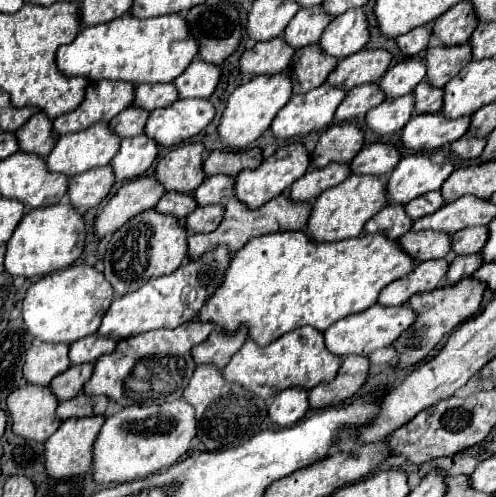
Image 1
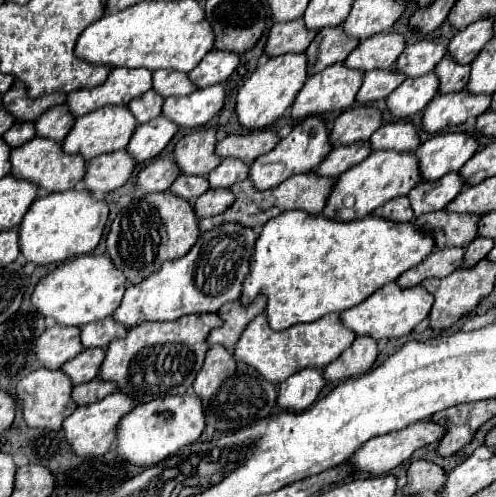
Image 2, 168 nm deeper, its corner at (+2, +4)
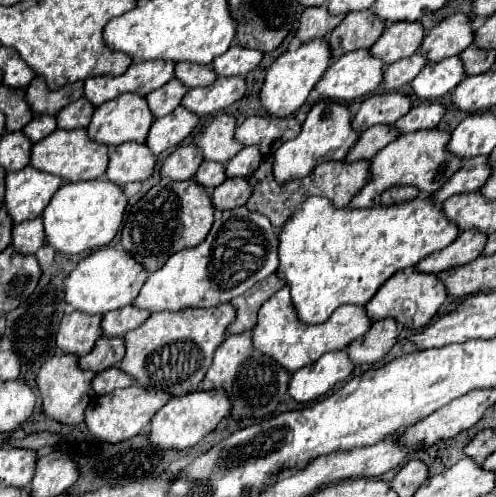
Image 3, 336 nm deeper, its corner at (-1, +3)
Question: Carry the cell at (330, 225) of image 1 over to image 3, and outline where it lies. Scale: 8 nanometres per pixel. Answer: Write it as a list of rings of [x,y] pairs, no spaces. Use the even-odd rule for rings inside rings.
[[[420,130],[412,134],[398,136],[394,142],[384,146],[372,160],[370,160],[370,178],[364,188],[350,200],[348,208],[374,208],[380,206],[380,194],[394,188],[394,186],[416,186],[420,192],[434,192],[444,184],[452,172],[456,172],[462,164],[460,158],[452,156],[446,150],[450,140],[448,132],[440,130]]]

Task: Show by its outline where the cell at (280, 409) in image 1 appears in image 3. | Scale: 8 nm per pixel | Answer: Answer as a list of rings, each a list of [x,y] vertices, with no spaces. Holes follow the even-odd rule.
[[[328,352],[316,364],[308,364],[306,368],[300,368],[300,372],[292,374],[288,394],[296,402],[312,402],[326,392],[330,392],[336,382],[342,382],[350,376],[352,362],[348,360],[346,352]]]

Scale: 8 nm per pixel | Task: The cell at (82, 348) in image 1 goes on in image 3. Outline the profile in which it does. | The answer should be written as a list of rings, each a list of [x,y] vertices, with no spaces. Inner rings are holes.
[[[126,306],[122,310],[108,312],[100,322],[102,336],[104,338],[122,338],[128,330],[136,330],[136,326],[140,326],[148,316],[150,316],[150,312],[138,310],[134,306]]]

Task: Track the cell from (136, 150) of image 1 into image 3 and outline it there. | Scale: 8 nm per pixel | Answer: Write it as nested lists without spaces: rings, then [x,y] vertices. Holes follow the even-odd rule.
[[[178,106],[168,116],[154,120],[146,138],[146,146],[150,148],[152,154],[160,154],[168,148],[174,148],[194,130],[196,122],[198,122],[196,114]]]

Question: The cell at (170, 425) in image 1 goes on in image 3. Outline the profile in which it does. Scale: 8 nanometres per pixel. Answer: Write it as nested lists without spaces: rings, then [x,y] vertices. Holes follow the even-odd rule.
[[[216,388],[212,392],[198,390],[198,392],[184,394],[180,398],[172,398],[152,416],[150,430],[148,430],[148,444],[158,450],[192,448],[206,434],[210,434],[222,418],[228,418],[228,414],[230,414],[230,400],[226,398],[222,388]]]

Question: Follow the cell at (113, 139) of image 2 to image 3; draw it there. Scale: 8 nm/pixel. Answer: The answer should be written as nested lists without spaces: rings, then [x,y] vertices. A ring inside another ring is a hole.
[[[124,94],[98,106],[86,132],[98,144],[120,146],[124,142],[144,142],[150,126],[152,112],[146,100],[138,94]]]

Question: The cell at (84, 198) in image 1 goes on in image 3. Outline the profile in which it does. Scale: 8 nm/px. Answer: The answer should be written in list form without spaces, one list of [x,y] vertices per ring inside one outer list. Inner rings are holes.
[[[124,142],[120,146],[110,148],[110,162],[106,168],[106,180],[116,186],[124,186],[128,182],[146,180],[156,164],[154,154],[146,148],[146,144]]]

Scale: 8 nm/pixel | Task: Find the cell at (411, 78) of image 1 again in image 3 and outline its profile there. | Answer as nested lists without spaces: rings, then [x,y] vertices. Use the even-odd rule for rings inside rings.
[[[454,14],[446,20],[442,20],[438,26],[434,26],[422,46],[420,46],[420,54],[430,62],[436,64],[444,58],[450,56],[458,56],[464,48],[468,48],[472,44],[472,28],[468,22],[468,16],[464,14]]]

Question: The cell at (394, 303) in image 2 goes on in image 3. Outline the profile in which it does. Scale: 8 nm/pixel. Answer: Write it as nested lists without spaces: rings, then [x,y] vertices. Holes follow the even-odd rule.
[[[406,268],[402,272],[396,272],[376,294],[374,298],[364,306],[366,314],[372,320],[382,320],[382,318],[394,318],[400,326],[406,326],[410,330],[418,330],[424,328],[432,316],[438,312],[440,304],[446,300],[446,290],[444,284],[436,278],[436,276],[428,276],[428,274],[420,274],[414,268]],[[404,300],[412,300],[416,304],[416,314],[414,316],[404,316],[402,314],[402,302]]]

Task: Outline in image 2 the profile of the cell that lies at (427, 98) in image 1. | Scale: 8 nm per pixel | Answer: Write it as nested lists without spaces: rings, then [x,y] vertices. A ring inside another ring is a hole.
[[[449,53],[439,61],[435,67],[435,73],[439,75],[441,87],[439,93],[451,93],[451,91],[461,91],[465,89],[469,81],[469,69],[471,65],[459,65]]]

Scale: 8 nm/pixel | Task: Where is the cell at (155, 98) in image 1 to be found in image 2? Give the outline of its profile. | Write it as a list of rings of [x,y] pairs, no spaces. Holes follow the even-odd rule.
[[[155,71],[153,73],[153,89],[163,97],[173,95],[189,95],[197,89],[187,73],[181,71]]]

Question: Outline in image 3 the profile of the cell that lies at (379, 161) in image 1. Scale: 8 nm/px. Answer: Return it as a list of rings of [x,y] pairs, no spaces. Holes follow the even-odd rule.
[[[422,102],[410,108],[410,112],[402,116],[400,120],[396,120],[394,126],[400,134],[410,134],[416,130],[432,130],[436,128],[442,116],[444,116],[444,106],[434,104],[434,102]]]

